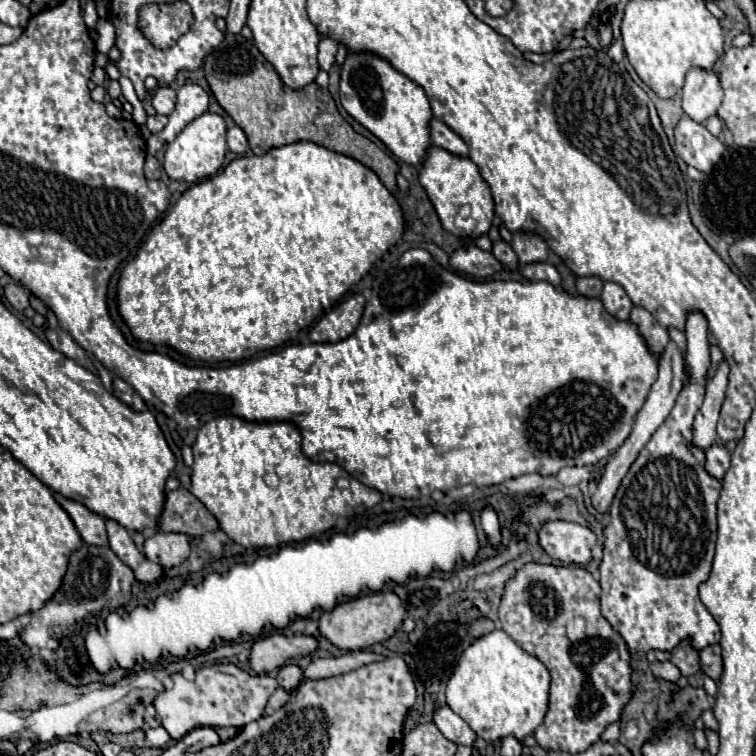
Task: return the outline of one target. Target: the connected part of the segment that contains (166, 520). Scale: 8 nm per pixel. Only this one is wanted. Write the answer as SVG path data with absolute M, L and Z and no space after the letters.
M180 487L166 495L160 529L184 533L188 537L202 537L204 533L218 531L220 525L200 499L196 499L188 489Z

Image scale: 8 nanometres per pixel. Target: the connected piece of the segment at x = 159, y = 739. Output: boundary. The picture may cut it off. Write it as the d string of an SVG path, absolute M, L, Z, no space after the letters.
M156 727L156 729L146 729L146 739L152 743L152 747L159 748L163 743L170 740L168 732L163 727Z

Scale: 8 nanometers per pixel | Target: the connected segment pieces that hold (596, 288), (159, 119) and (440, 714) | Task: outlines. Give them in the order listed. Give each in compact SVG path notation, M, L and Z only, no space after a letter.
M578 277L576 287L578 287L578 293L584 297L600 297L602 279L600 277Z
M150 115L148 117L148 121L146 121L146 127L150 129L150 133L160 133L164 127L166 127L166 123L168 123L168 117L164 117L164 115Z
M450 707L436 709L434 711L434 723L440 729L440 733L456 745L472 747L476 741L476 733L470 729L470 725L462 717L458 717Z

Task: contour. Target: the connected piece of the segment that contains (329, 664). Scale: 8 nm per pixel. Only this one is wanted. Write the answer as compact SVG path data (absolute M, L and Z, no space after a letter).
M352 651L340 657L330 657L330 659L314 659L306 671L304 671L304 679L310 677L332 677L332 675L342 675L342 673L350 673L362 665L374 663L374 661L382 661L386 659L384 655L372 653L372 651Z

